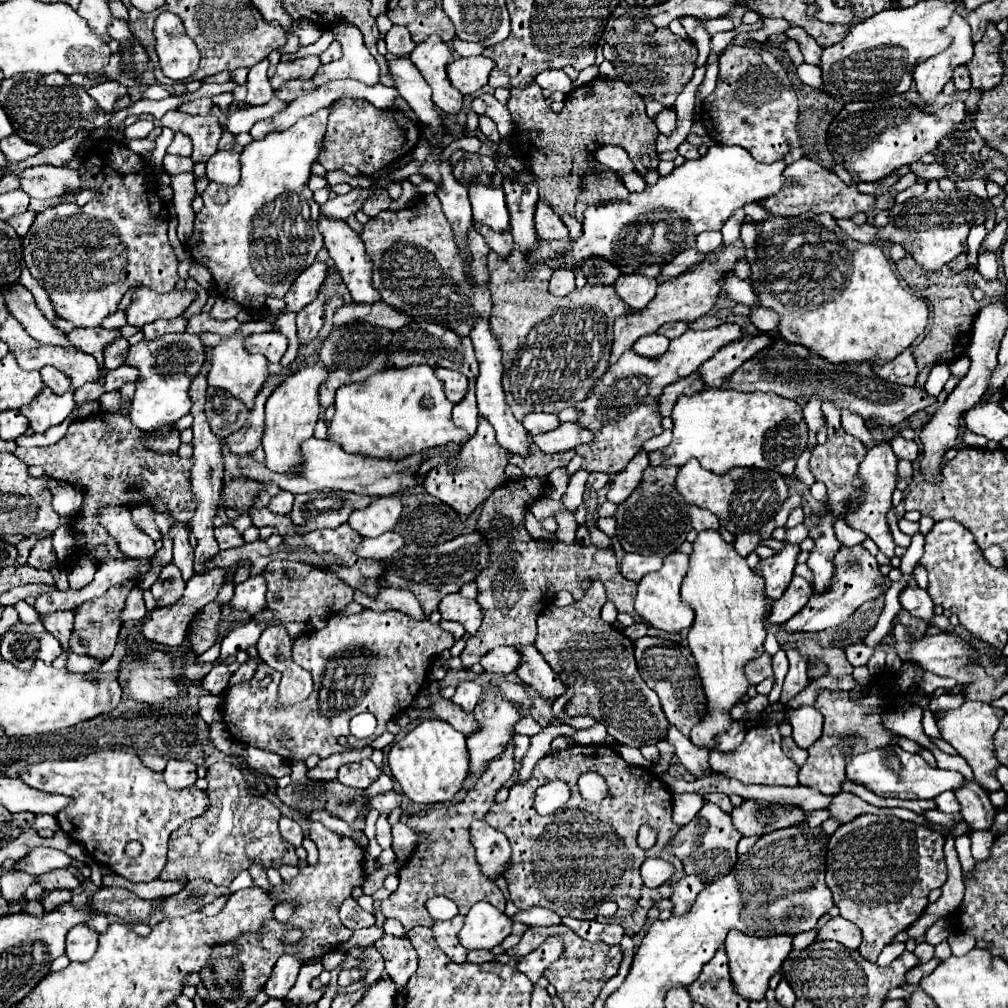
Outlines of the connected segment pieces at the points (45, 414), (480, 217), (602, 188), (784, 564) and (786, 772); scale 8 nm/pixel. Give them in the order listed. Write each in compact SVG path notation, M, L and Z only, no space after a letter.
M43 388L43 392L29 406L23 406L21 412L29 416L29 424L33 432L41 434L51 426L61 424L73 412L73 408L75 408L73 388L69 388L69 392L61 396L49 392L49 388Z
M483 184L469 186L469 200L473 206L475 222L481 222L495 232L507 232L511 218L501 188L489 188Z
M603 166L599 170L603 176L599 180L595 178L585 178L585 190L577 196L577 206L575 206L575 216L579 222L583 222L583 212L585 208L593 204L609 204L609 200L625 200L629 196L627 188L623 182L615 176L613 170Z
M785 542L783 550L773 554L771 558L759 562L757 572L765 578L765 594L767 594L767 598L777 600L785 592L785 588L789 586L789 582L793 578L793 570L797 566L799 552L801 552L799 544Z
M753 726L747 730L741 746L733 752L711 752L711 766L715 772L727 778L737 778L743 784L765 784L765 786L799 786L799 766L785 756L781 750L779 726Z

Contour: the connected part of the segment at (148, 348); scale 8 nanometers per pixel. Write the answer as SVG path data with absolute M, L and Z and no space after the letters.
M173 332L155 340L141 340L139 344L131 346L125 356L125 364L139 370L137 390L129 412L131 422L143 432L151 432L163 424L175 424L179 418L189 414L193 406L189 386L193 382L193 376L201 372L203 362L205 346L201 344L197 334L189 332Z

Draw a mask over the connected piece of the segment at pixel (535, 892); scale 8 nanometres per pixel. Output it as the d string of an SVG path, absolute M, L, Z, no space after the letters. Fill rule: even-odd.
M575 744L561 752L547 754L535 764L533 776L523 784L511 786L509 798L503 804L493 804L485 816L487 824L509 838L513 850L511 864L503 872L513 904L519 910L543 906L559 916L587 916L605 924L621 924L627 936L637 934L645 926L653 900L669 898L671 882L685 876L681 860L671 856L667 850L667 844L679 832L679 826L671 820L671 802L671 792L651 768L627 764L621 754L607 744ZM585 772L597 772L607 782L609 792L597 804L581 800L577 790L577 780ZM557 778L571 786L573 800L567 804L567 808L541 816L533 808L535 790ZM643 824L657 832L657 842L649 850L643 850L637 844L637 830ZM647 858L661 858L675 866L675 874L667 884L661 884L659 888L647 888L643 884L639 868ZM605 900L613 900L619 906L611 918L601 918L597 914L597 906Z

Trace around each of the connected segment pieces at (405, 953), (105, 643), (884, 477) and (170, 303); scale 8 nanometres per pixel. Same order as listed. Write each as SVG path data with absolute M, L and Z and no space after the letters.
M383 934L375 948L381 952L385 960L385 974L395 982L397 990L405 988L409 978L417 970L417 954L407 938L397 938L391 934Z
M129 584L109 588L105 596L83 602L83 606L75 610L73 632L79 634L79 640L87 642L87 656L97 662L105 662L113 654L121 630L121 622L117 618L129 590Z
M881 440L875 446L867 448L867 454L863 458L863 462L859 464L859 476L861 476L861 500L857 500L857 508L853 508L853 512L849 512L849 516L845 516L845 522L851 528L857 528L861 532L865 532L877 546L879 550L891 558L895 544L887 526L887 512L891 508L891 494L895 490L895 472L897 472L897 458L891 450L889 440Z
M137 288L133 292L133 300L127 308L127 324L145 326L159 318L175 318L181 316L187 306L197 298L195 290L177 290L171 292L155 292L153 288Z

